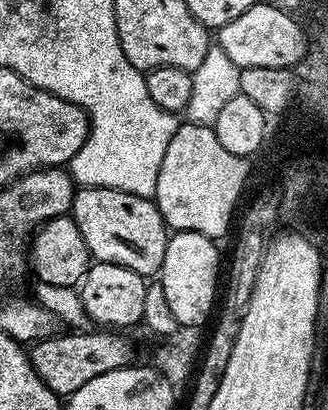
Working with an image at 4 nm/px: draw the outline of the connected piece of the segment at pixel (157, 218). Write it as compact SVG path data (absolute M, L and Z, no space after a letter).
M78 187L73 193L71 215L94 261L127 266L146 278L160 273L171 232L161 217L160 207L150 197L110 188Z

